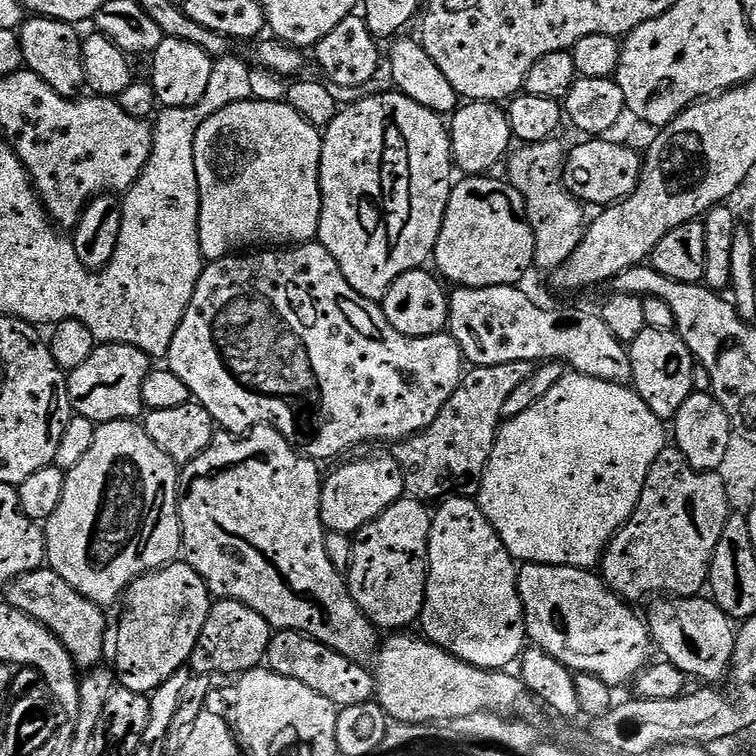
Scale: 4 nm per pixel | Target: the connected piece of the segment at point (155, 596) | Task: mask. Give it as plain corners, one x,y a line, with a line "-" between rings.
173,562
165,566
165,568
157,568
155,572
148,572
144,576
139,576
131,586
126,589
122,597
122,605
124,604
124,613
120,616
120,625
115,625
114,636
116,632
116,664
114,663
114,675
118,681
119,687
126,690
134,690
135,692
143,692
150,694
158,686
162,686
162,682
166,682
166,678
170,678
170,674
174,674
178,669
185,667
191,661
192,651
198,642
198,634
202,634
202,626
206,626
206,618
210,614
214,603
214,597
208,591
206,582
198,573
187,564
187,562

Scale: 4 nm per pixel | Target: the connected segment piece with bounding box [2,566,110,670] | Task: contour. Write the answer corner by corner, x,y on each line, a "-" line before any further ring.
47,566
22,574
16,580
10,581
3,589
3,599
10,606
22,610
30,618
34,618
42,626
46,626
58,638
70,654
77,669
91,670
101,663
104,656
104,635
109,635
110,624
104,617
105,609
99,604
90,602
66,578

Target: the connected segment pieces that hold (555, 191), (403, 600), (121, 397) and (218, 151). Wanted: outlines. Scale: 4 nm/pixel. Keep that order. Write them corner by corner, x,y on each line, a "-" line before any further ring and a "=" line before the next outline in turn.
559,139
543,140
537,144
524,144
517,147
507,157
507,181
522,194
526,219
532,225
536,239
535,267
555,270
561,268
574,254
582,242
586,231
586,219
582,204
565,188
564,170
566,148
559,144
=
401,498
389,506
374,522
362,526
355,533
352,546
352,565
348,567
346,579
354,602
377,629
404,630
407,624
415,625
424,608
424,595
428,585
428,539
432,529
432,516
419,500
=
100,344
82,366
67,373
68,397
75,415
90,418
95,424
115,420
136,420
145,411
142,382
150,371
150,357
129,344
=
250,100
242,103
232,103
223,107
222,110
202,126
198,126
198,134
194,138
194,170
198,174
198,190
200,191
199,206
199,246
200,255
205,261
211,262
220,260
231,255
235,250
244,244
260,244
256,246
299,246
317,239
316,231
321,220
321,192
320,192
320,164
321,164
321,142
323,135
294,108
291,104
280,101
278,103
262,102
261,100

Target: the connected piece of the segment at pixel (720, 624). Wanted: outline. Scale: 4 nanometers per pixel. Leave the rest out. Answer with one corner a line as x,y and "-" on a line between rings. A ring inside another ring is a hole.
703,595
660,598
646,612
646,623
655,647
667,663
678,666
685,677
720,680
729,675
732,655
736,650
737,625
718,607
715,600
-
657,603
657,604
656,604

